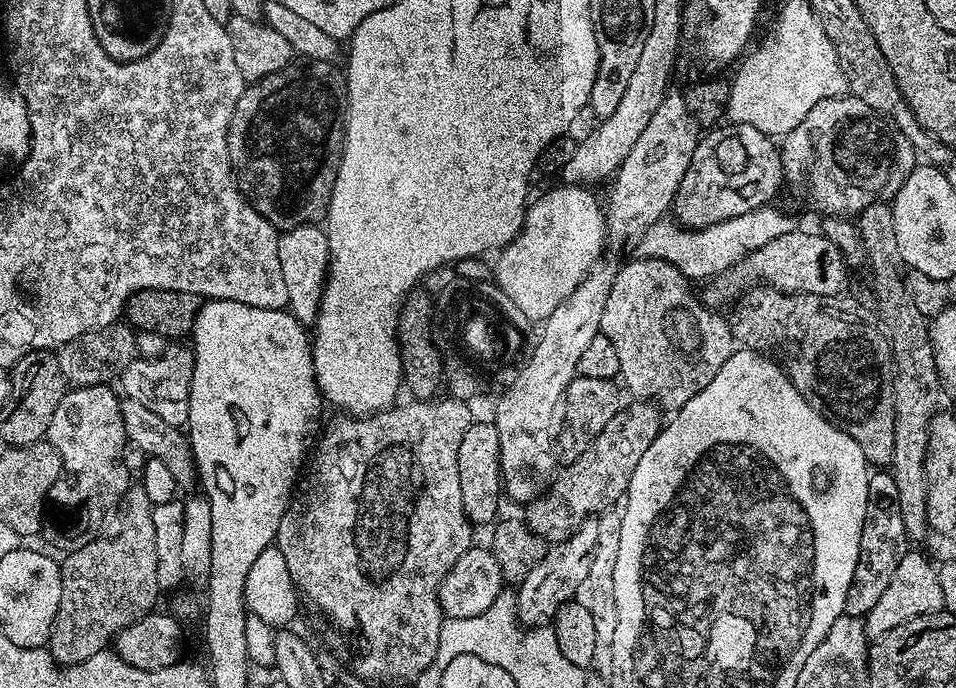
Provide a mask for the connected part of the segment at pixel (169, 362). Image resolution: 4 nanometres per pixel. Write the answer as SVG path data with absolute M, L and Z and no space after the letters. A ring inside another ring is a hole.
M181 343L167 345L164 352L156 357L137 357L118 378L121 393L148 407L170 425L182 428L188 423L190 382L193 381L195 353Z

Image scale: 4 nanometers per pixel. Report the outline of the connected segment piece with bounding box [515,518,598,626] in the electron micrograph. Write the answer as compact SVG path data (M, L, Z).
M589 518L577 532L570 534L570 538L551 545L545 551L542 562L538 562L538 566L534 566L530 574L526 574L515 593L516 610L525 625L547 625L558 608L575 597L590 570L594 546L598 546L598 526L595 519Z

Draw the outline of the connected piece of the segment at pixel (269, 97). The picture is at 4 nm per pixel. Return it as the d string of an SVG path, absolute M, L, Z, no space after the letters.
M304 60L301 68L289 66L278 70L274 74L266 74L266 78L251 81L245 87L242 98L238 98L238 106L234 106L234 114L230 118L228 127L228 153L232 163L232 174L236 178L236 184L240 193L245 196L252 205L253 210L266 222L273 224L277 230L287 230L299 224L320 224L327 217L330 206L330 194L334 190L334 182L340 165L340 152L344 149L344 110L345 101L336 97L336 80L332 75L336 72L336 64L327 60Z

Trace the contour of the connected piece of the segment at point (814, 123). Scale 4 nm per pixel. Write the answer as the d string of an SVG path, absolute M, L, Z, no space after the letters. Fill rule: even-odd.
M856 96L826 98L806 114L780 142L780 161L785 181L800 183L804 174L813 206L826 216L856 216L879 200L888 202L898 194L907 176L918 165L912 143L886 116L871 110Z

